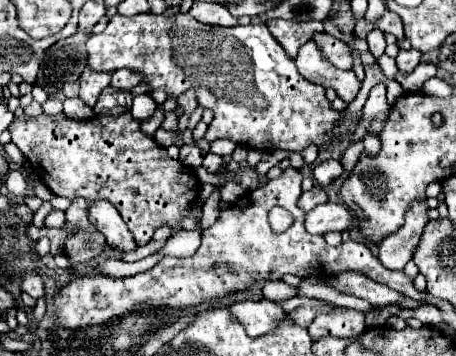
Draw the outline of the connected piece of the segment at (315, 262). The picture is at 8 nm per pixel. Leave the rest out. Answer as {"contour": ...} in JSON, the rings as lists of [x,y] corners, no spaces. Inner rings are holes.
{"contour":[[[286,168],[280,178],[270,180],[266,186],[244,194],[232,208],[222,210],[214,226],[204,230],[202,244],[198,252],[190,258],[166,256],[154,268],[130,278],[92,276],[74,280],[66,288],[60,288],[54,296],[58,324],[76,330],[88,324],[102,324],[138,308],[150,310],[156,306],[164,308],[168,304],[170,308],[192,308],[200,304],[214,304],[238,290],[264,284],[266,280],[280,280],[286,274],[310,278],[356,270],[416,302],[424,302],[428,298],[428,292],[418,290],[402,270],[384,268],[380,260],[372,256],[366,244],[348,240],[332,248],[326,244],[324,236],[308,234],[304,228],[306,212],[302,212],[296,204],[298,196],[302,194],[300,182],[302,174],[296,168]],[[272,206],[282,206],[294,216],[292,226],[282,234],[276,234],[268,224],[268,212]]]}

